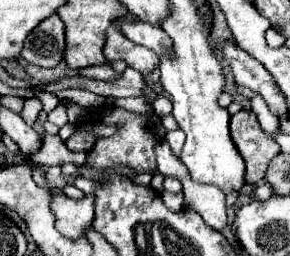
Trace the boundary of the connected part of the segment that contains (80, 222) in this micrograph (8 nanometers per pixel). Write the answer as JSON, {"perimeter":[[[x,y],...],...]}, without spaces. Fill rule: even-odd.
{"perimeter":[[[81,178],[81,192],[85,192],[85,198],[71,200],[67,196],[53,194],[53,214],[57,218],[57,228],[67,236],[77,240],[85,234],[85,230],[93,224],[93,188],[95,182],[89,178]]]}

